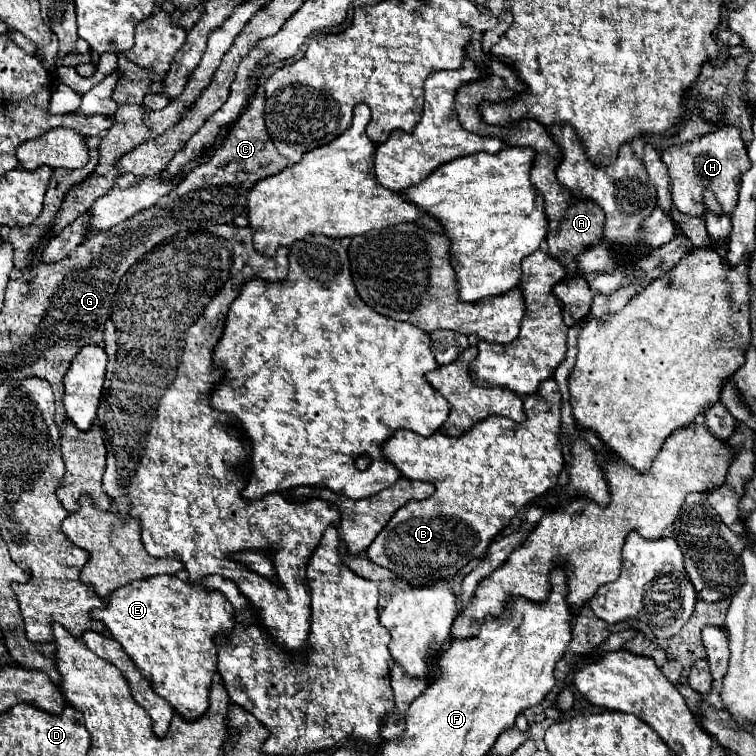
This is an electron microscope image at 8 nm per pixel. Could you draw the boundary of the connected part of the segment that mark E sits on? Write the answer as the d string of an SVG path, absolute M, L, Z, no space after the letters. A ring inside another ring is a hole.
M158 575L154 579L140 579L116 589L114 595L106 599L106 607L94 609L90 615L108 627L110 635L130 655L144 679L148 679L154 693L166 699L180 717L194 721L208 711L208 693L218 669L216 637L230 635L234 629L234 609L226 597L218 595L218 591L206 591L198 583L192 585L182 581L176 575Z

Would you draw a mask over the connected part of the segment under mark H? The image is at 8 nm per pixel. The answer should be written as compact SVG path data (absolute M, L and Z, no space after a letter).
M736 125L722 127L718 131L706 133L682 145L672 145L662 151L662 161L670 173L670 193L674 207L692 217L704 215L702 195L704 191L712 191L722 205L724 213L730 215L738 203L738 189L740 189L740 175L750 169L750 159L746 155L746 145L740 139L740 131Z

